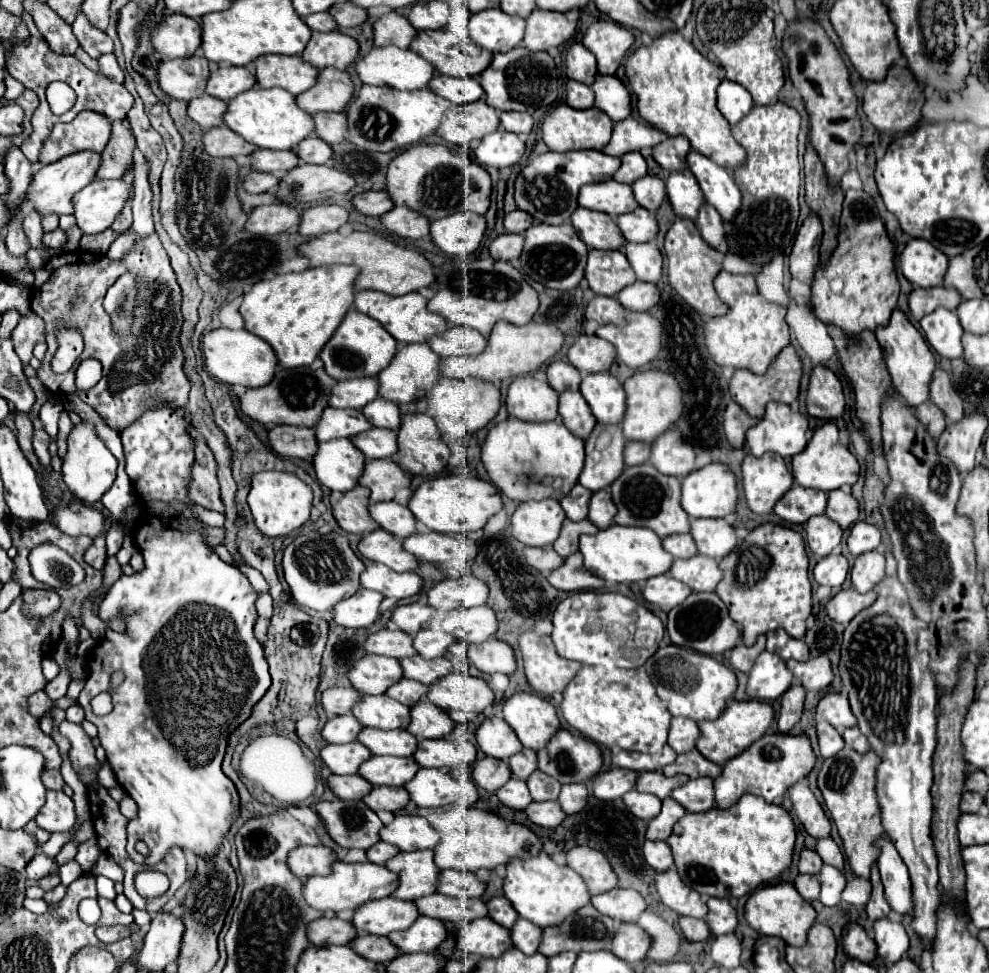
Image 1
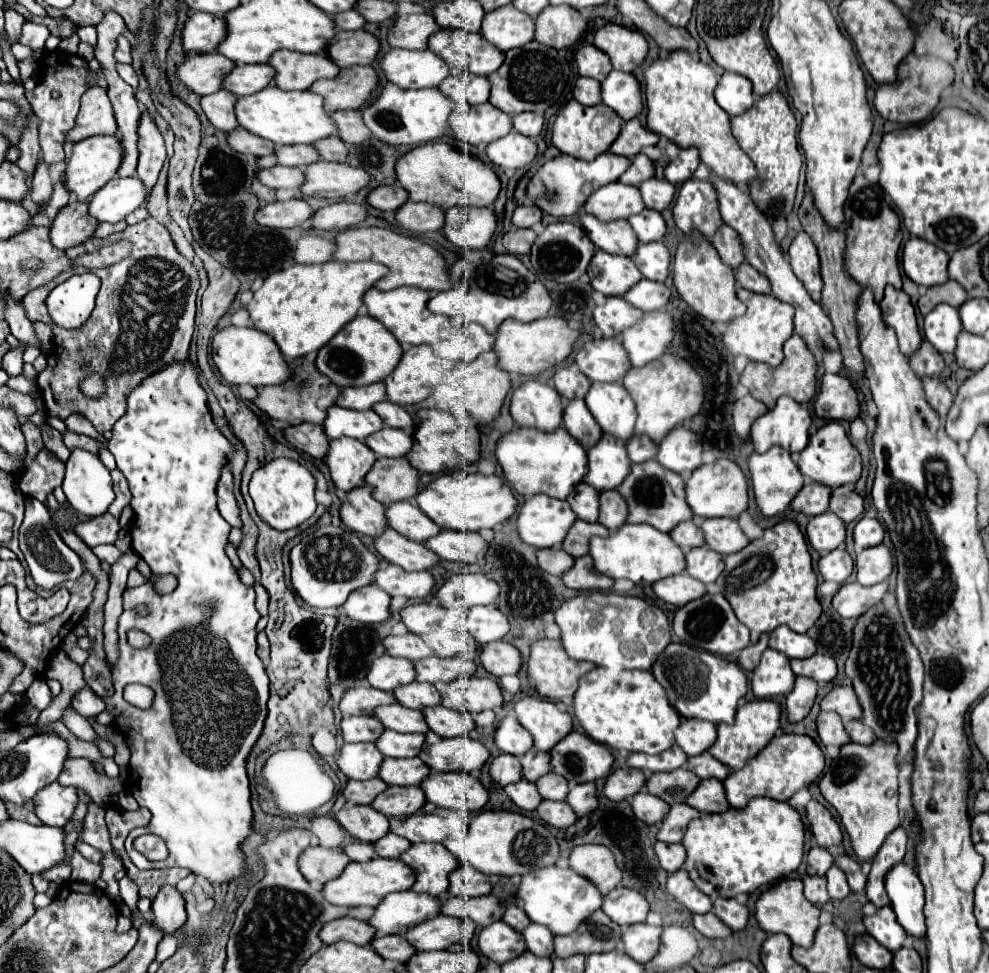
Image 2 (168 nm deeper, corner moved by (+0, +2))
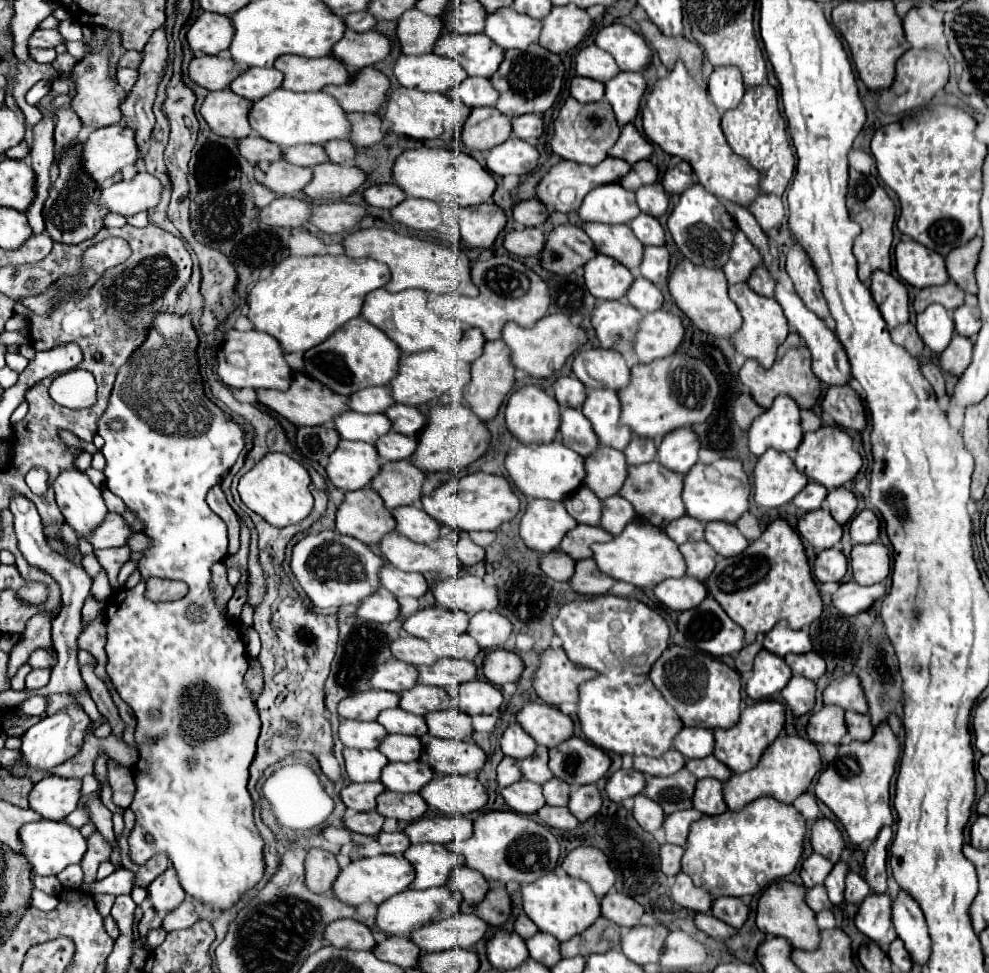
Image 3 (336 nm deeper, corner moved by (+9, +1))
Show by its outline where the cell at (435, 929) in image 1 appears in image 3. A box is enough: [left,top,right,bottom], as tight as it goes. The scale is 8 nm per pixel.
[409,912,489,952]

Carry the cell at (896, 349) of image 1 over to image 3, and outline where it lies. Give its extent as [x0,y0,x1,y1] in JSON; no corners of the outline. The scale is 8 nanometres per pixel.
[871,272,909,328]

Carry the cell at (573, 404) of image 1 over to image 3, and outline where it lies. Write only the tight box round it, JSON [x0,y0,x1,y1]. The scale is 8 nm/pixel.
[561,408,597,456]

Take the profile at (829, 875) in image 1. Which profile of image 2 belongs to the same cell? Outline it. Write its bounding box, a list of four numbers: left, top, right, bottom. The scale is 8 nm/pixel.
[826,867,850,899]

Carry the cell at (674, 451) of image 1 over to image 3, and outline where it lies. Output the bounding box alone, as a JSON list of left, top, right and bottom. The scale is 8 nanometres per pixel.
[657,428,699,474]

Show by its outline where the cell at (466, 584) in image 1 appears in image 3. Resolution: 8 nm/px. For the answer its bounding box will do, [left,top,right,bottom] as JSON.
[433,574,499,616]

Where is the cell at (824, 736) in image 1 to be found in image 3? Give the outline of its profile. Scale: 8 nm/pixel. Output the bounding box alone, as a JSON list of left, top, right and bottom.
[807,706,847,744]

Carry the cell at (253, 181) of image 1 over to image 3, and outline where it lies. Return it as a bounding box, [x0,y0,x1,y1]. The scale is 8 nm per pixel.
[263,160,313,196]

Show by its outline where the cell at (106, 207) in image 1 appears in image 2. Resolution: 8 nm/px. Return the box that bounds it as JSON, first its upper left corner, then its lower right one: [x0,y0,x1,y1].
[90,177,148,223]

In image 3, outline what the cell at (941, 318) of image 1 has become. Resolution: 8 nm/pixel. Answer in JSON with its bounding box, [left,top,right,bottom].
[917,304,953,354]

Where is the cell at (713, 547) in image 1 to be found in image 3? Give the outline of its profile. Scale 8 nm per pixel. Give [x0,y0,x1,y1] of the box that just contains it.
[705,522,749,556]

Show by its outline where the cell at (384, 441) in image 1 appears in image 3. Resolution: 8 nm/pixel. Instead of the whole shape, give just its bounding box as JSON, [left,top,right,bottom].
[375,430,417,460]

